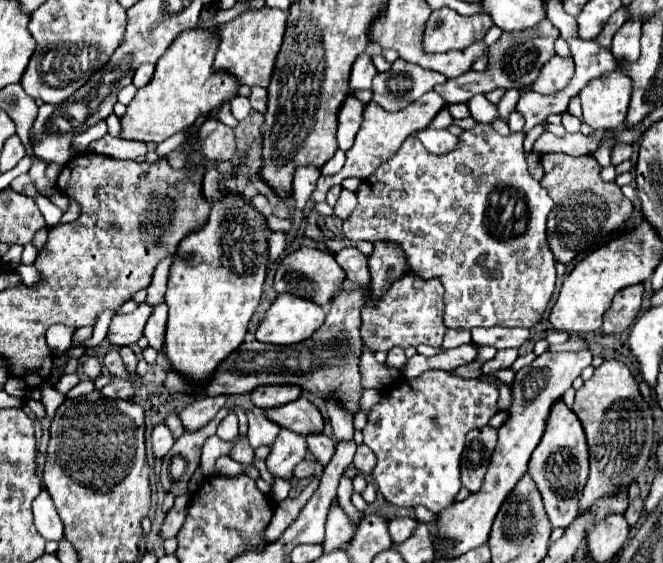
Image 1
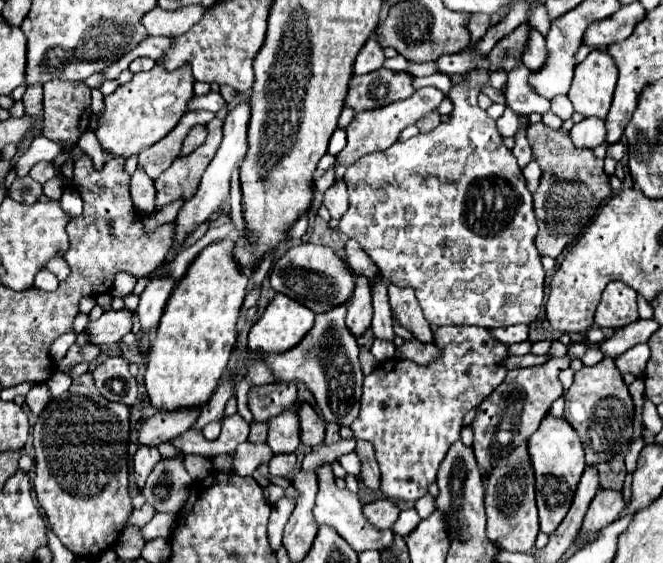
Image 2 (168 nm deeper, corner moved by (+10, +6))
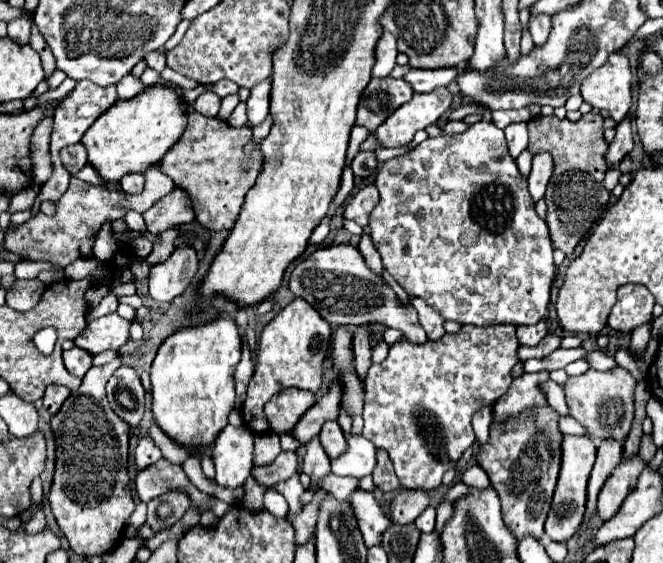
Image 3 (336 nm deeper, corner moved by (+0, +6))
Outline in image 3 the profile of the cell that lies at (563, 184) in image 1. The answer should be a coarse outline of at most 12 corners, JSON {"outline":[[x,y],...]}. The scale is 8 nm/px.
{"outline":[[535,116],[529,152],[553,156],[547,226],[573,254],[611,194],[603,118]]}

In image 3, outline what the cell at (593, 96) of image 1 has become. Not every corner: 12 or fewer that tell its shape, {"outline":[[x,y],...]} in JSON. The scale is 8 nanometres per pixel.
{"outline":[[615,52],[585,78],[587,104],[619,124],[631,108],[633,70]]}

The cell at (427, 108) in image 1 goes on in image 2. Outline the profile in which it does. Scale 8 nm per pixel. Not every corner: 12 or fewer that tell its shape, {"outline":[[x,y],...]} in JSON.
{"outline":[[437,88],[359,112],[347,126],[347,146],[335,164],[349,168],[381,152],[441,104]]}

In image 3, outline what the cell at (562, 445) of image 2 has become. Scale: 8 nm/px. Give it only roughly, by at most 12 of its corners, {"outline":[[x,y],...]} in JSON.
{"outline":[[563,436],[563,462],[545,534],[567,542],[581,526],[595,464],[591,438]]}

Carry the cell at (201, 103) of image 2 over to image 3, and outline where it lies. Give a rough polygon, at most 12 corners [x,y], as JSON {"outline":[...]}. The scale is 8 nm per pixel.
{"outline":[[203,92],[195,110],[203,116],[217,116],[221,98]]}

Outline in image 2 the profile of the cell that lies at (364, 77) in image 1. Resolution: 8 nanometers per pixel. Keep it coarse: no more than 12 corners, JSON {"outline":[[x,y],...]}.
{"outline":[[367,40],[355,58],[353,72],[367,74],[383,66],[381,46]]}

